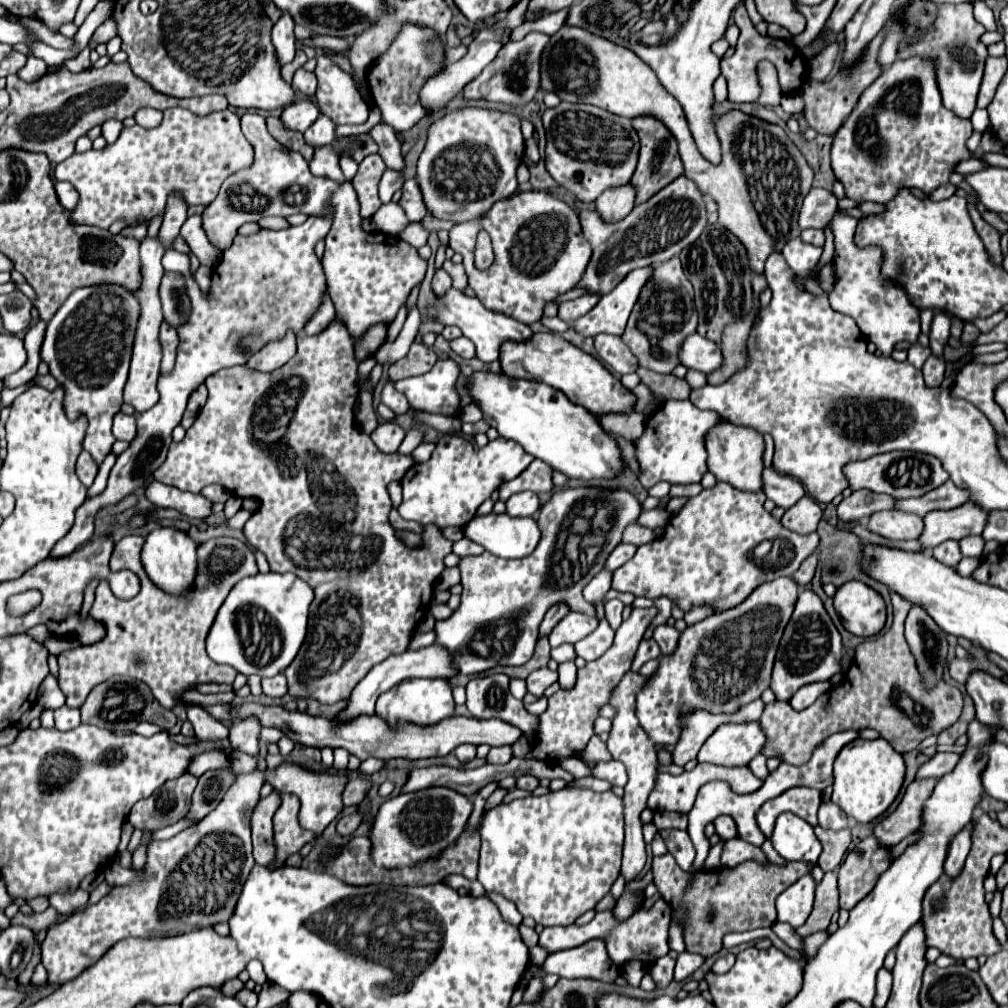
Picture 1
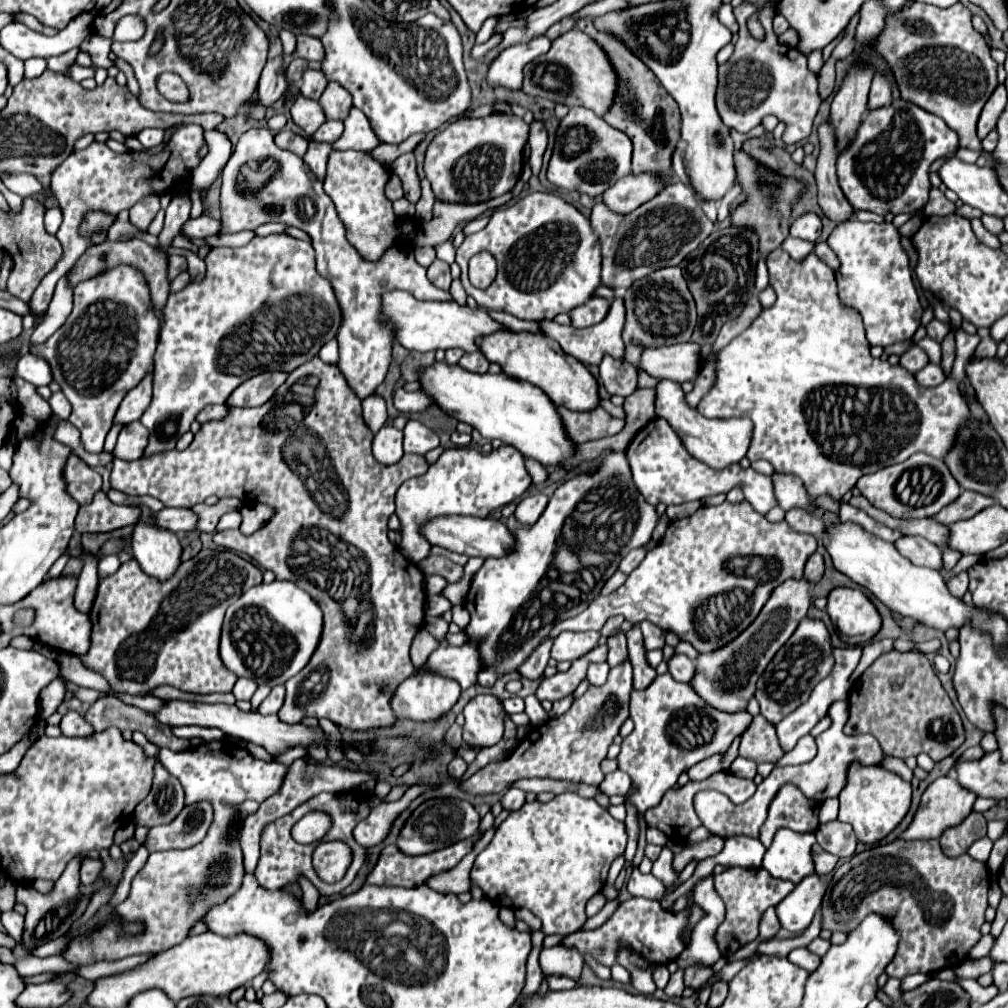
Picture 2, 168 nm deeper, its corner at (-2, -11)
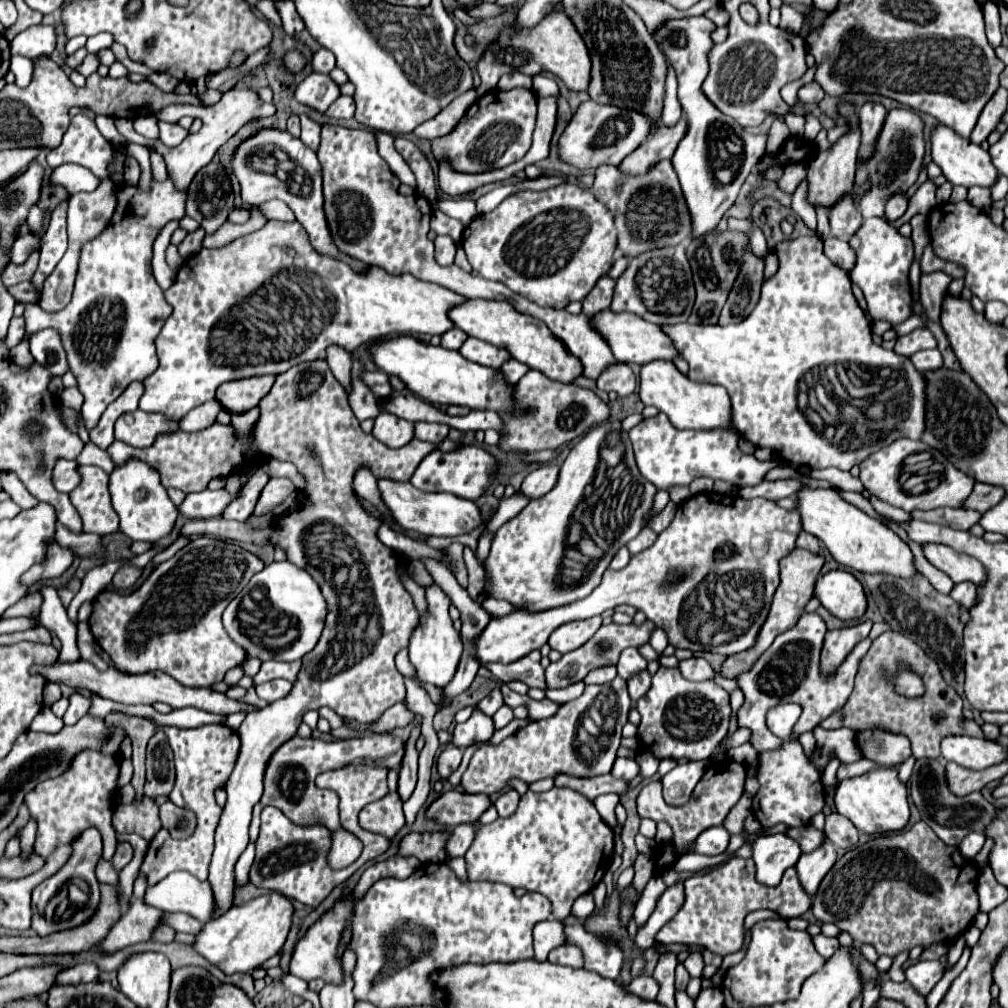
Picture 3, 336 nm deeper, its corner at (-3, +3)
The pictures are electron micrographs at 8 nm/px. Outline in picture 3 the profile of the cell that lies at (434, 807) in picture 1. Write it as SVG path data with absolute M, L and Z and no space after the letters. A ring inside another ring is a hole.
M459 789L445 791L425 811L425 817L439 825L461 825L475 823L483 811L491 805L487 795L471 795Z

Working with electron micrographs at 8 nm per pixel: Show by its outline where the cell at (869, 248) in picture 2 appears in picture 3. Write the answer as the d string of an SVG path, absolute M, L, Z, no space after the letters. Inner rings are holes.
M883 217L865 219L863 225L849 237L849 245L855 251L855 267L851 269L851 281L863 291L867 301L867 311L873 321L887 321L893 327L903 323L913 315L909 269L913 263L913 241L903 237L897 227L893 227Z

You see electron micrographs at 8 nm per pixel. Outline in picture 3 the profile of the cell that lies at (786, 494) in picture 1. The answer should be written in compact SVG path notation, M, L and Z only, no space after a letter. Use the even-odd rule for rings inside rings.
M657 413L651 419L643 419L629 431L633 443L637 467L641 475L657 489L669 489L675 485L691 485L697 477L711 477L733 483L737 487L755 487L775 467L775 461L759 461L755 455L745 455L737 447L737 433L715 431L679 431L671 425L665 413Z

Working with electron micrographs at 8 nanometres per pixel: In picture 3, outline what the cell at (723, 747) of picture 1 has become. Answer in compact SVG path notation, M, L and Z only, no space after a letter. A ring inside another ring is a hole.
M689 761L685 765L677 765L673 771L669 771L663 781L663 795L665 801L671 805L685 805L691 799L691 793L697 785L697 781L707 771L709 761Z

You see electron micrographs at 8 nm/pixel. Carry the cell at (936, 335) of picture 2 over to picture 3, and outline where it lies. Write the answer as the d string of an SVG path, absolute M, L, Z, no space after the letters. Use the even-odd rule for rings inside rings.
M937 271L931 275L921 275L921 303L923 303L923 315L929 321L939 321L941 305L947 293L947 287L951 283L951 277Z

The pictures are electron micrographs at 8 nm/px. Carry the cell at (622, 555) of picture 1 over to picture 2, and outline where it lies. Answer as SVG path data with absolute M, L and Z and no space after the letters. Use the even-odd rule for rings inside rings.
M644 547L630 551L630 553L620 561L620 571L624 571L624 573L628 575L630 571L634 571L634 569L638 567L638 563L640 563L644 557L646 557L646 549L644 549Z

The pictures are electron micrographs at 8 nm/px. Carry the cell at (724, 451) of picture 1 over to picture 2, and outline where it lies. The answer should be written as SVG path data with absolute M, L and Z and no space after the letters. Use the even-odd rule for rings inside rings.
M668 379L658 381L654 407L656 407L656 417L662 417L670 423L670 427L678 433L678 437L686 445L688 453L704 461L712 469L724 469L730 463L738 463L750 447L750 437L752 437L750 419L708 419L700 415L696 409L692 409L686 403L680 383L674 383Z

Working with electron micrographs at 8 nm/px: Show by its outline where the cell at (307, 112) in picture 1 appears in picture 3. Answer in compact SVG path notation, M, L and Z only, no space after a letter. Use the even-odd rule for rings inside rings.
M311 73L295 89L295 99L319 113L325 113L339 95L339 87L329 79L329 75L321 73Z

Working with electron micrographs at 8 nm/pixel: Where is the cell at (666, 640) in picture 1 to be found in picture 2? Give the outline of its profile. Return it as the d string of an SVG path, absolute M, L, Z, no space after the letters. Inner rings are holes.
M672 655L668 661L668 671L676 681L690 683L690 679L694 679L694 661L686 655Z

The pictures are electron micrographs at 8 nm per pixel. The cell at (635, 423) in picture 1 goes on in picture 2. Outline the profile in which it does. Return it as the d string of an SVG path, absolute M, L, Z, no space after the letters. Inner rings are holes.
M556 407L562 413L562 425L566 427L566 435L572 443L586 443L592 439L602 439L616 435L624 427L624 419L610 417L602 407L592 411L570 411L566 407Z

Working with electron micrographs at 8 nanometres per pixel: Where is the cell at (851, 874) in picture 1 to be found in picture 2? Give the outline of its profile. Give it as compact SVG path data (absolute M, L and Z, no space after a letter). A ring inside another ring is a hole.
M918 839L918 841L894 841L888 845L876 845L868 851L856 853L850 861L842 863L826 889L826 895L822 899L822 929L828 931L844 931L850 933L862 919L870 913L888 915L888 919L894 921L894 929L900 935L898 951L894 959L886 967L888 977L906 977L912 973L936 973L946 967L956 967L962 963L970 951L980 939L980 927L984 923L984 911L988 907L988 887L990 887L990 875L984 863L974 861L968 855L960 857L946 857L940 849L938 839Z

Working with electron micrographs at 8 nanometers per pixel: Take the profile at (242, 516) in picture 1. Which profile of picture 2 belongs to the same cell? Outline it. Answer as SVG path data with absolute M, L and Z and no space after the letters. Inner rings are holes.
M248 503L242 509L244 509L244 521L242 521L240 529L244 531L244 535L252 535L260 527L264 527L274 515L274 509L270 505L262 505L262 503Z

